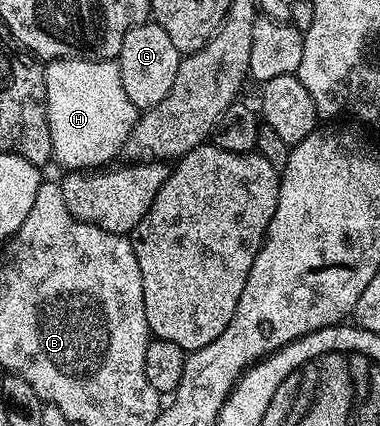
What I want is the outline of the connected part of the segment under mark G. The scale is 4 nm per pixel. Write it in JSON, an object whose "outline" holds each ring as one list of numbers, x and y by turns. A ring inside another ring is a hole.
{"outline":[[152,19,144,25,131,27,131,31,123,35,121,54,115,60,123,79,123,91,127,91,127,99,131,99,136,109,144,111,167,99,167,91,171,91,171,83,175,83,182,56,175,43,171,43,167,31]]}

